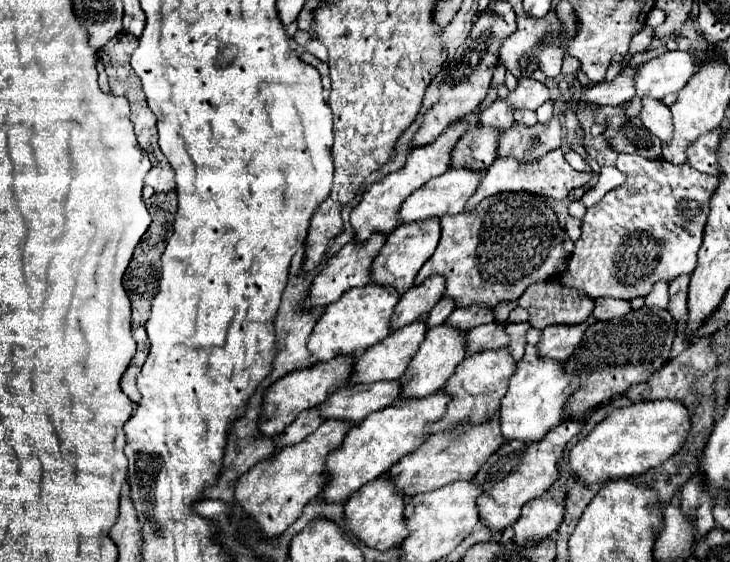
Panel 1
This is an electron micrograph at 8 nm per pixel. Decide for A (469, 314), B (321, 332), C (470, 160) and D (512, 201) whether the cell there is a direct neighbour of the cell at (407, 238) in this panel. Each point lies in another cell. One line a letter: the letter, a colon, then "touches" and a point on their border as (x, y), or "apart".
A: apart
B: touches (386, 286)
C: apart
D: touches (432, 254)

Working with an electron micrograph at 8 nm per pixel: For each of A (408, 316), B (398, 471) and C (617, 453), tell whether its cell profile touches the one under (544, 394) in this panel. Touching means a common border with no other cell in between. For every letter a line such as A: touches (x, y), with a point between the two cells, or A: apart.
A: apart
B: touches (500, 428)
C: apart

